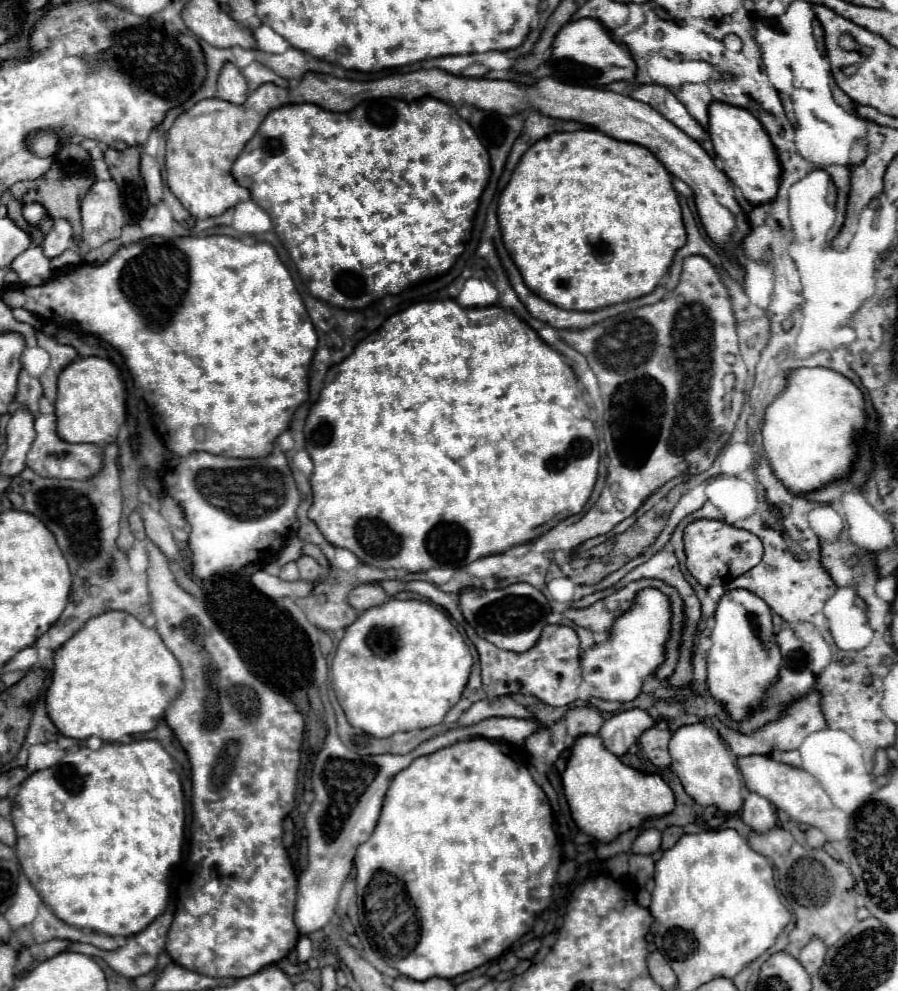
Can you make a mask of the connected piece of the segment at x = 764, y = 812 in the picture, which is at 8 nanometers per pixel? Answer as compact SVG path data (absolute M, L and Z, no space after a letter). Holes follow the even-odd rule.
M748 793L742 805L742 815L744 823L748 823L754 831L768 831L776 827L776 813L770 801L760 797L758 793ZM772 809L772 811L770 811Z

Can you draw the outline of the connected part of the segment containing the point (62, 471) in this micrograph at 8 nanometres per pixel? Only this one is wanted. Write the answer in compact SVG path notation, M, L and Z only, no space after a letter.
M38 415L34 421L36 427L36 439L30 447L26 465L36 471L40 477L58 477L58 479L86 479L100 473L104 465L102 447L98 445L74 445L68 441L62 441L56 433L56 417L54 415Z

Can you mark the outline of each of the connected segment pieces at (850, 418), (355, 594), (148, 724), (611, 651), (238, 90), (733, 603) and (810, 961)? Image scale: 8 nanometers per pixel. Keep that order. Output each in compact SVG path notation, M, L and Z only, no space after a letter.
M800 367L786 373L782 393L766 407L762 425L762 447L770 459L772 473L790 493L806 497L838 477L852 473L858 457L854 435L868 423L866 401L860 387L848 377L826 367Z
M364 583L364 585L354 587L348 593L350 607L354 607L358 611L364 611L364 609L370 609L370 607L376 607L376 605L382 605L386 599L388 599L388 595L384 593L384 589L378 583Z
M104 611L92 619L86 621L86 625L72 637L68 639L60 649L54 651L54 669L52 669L52 679L46 691L46 713L52 719L52 723L56 725L56 729L64 735L64 737L72 737L72 739L88 739L92 735L100 737L102 741L120 741L120 737L124 735L134 735L134 733L146 733L150 729L156 727L158 719L164 715L166 705L182 691L182 673L180 673L180 665L176 661L176 657L170 653L170 649L164 645L164 641L160 639L156 629L150 629L146 625L142 625L136 617L132 617L130 613L124 611Z
M656 587L638 591L634 605L618 617L610 629L608 639L602 645L594 645L582 653L582 679L590 687L590 695L604 701L634 701L642 693L644 681L654 675L654 669L662 665L666 653L664 645L670 637L672 605L670 597Z
M226 63L218 77L218 99L224 99L234 105L242 105L248 97L248 85L240 69L232 63Z
M746 589L726 591L714 615L712 649L708 651L708 693L726 707L732 719L740 721L760 703L766 689L778 679L780 661L770 607Z
M812 939L812 941L802 949L798 961L804 965L804 969L806 969L808 973L816 973L816 971L822 967L822 961L824 961L824 957L826 957L826 949L828 949L828 947L822 945L822 941Z

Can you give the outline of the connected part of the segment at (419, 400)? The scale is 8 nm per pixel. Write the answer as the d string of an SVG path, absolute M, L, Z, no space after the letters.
M454 299L416 303L388 317L378 331L360 341L346 361L328 371L324 389L306 417L304 435L306 451L314 461L314 473L310 479L314 503L308 517L334 547L350 549L362 563L380 569L404 569L410 573L442 565L464 567L472 561L504 553L514 545L544 535L561 520L582 511L592 495L600 461L596 425L590 417L590 407L584 401L580 383L566 359L562 359L552 345L544 343L538 333L512 311L498 305L462 309Z

